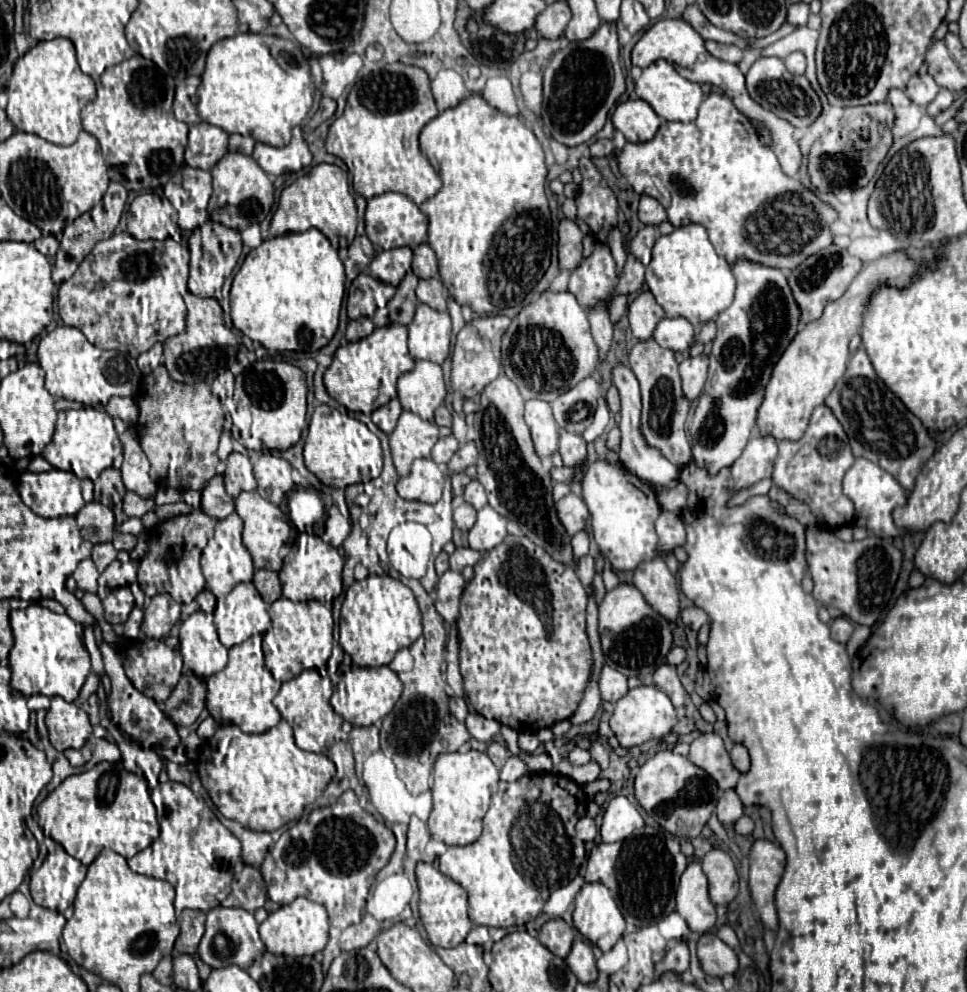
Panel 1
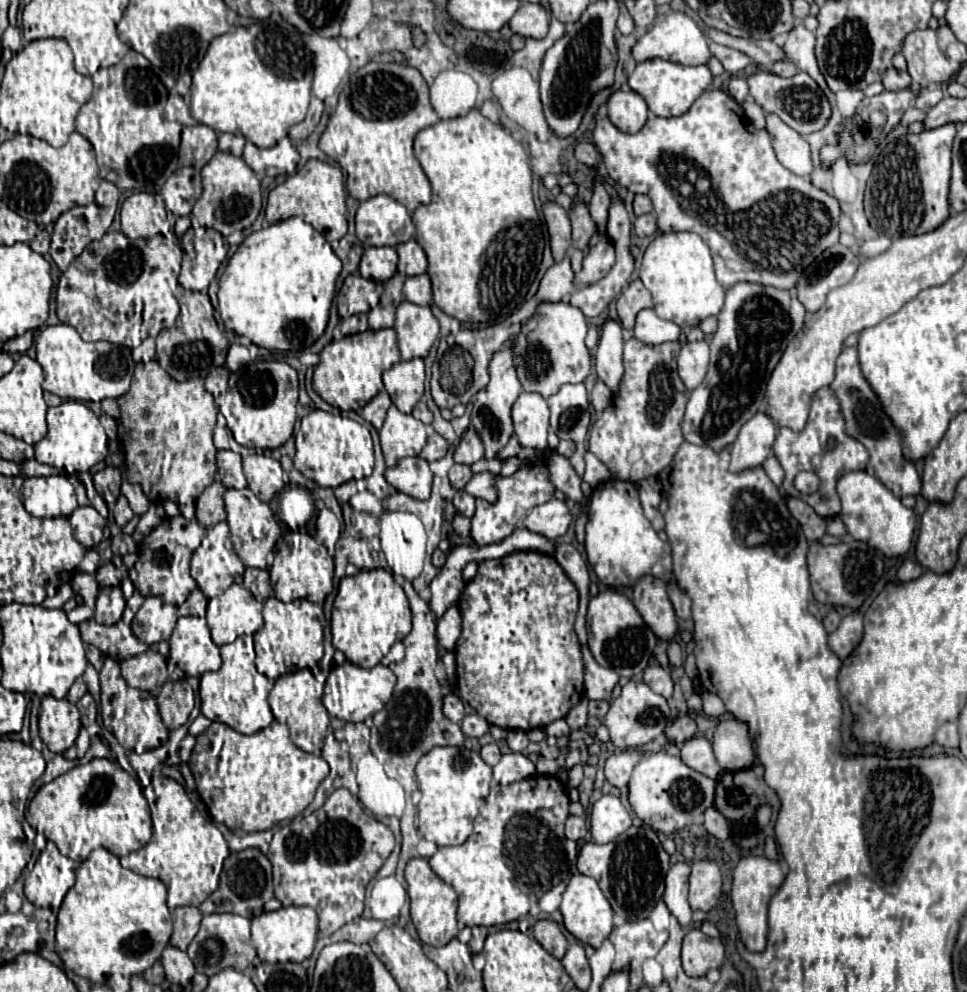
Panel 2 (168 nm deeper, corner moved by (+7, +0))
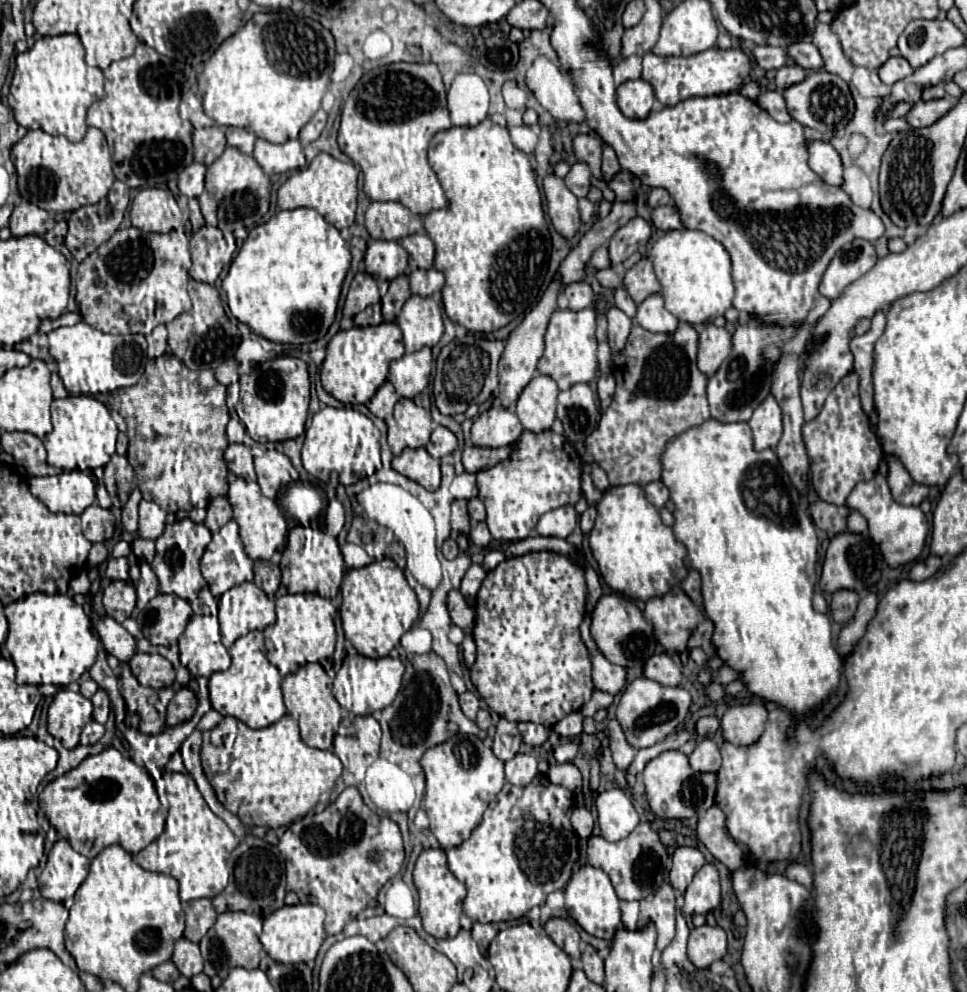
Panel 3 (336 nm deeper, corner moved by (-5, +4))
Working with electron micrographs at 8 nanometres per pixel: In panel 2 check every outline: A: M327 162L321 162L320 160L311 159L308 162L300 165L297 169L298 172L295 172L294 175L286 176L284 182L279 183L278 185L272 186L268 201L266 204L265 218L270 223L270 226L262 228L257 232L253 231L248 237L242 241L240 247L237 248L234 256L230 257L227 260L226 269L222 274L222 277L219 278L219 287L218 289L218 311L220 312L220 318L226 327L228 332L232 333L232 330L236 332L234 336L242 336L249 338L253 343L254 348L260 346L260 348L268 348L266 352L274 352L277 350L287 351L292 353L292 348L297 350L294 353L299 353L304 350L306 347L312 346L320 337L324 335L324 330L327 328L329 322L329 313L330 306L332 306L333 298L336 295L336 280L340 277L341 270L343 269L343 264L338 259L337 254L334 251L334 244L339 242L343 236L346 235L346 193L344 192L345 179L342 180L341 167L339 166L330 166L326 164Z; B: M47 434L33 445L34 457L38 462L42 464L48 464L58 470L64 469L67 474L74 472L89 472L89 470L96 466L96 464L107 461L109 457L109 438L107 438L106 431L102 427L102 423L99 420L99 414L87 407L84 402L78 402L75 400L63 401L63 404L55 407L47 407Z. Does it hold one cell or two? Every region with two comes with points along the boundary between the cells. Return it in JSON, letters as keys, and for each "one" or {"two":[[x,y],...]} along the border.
{"A":{"two":[[270,225],[291,215],[299,215],[332,245]]},"B":"one"}

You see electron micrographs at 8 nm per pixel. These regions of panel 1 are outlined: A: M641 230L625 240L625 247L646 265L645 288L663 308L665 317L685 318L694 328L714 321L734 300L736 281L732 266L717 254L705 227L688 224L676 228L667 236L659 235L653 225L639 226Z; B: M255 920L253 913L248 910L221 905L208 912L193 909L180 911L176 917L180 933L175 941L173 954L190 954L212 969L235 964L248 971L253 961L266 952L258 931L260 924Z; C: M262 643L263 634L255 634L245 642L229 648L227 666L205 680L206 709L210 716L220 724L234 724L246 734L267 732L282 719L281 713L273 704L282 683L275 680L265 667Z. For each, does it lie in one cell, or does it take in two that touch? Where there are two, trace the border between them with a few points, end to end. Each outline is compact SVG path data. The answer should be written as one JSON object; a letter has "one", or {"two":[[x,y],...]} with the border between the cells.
{"A":{"two":[[658,234],[651,248],[651,256],[647,265]]},"B":{"two":[[207,912],[205,914],[205,929],[197,944],[195,955]]},"C":"one"}

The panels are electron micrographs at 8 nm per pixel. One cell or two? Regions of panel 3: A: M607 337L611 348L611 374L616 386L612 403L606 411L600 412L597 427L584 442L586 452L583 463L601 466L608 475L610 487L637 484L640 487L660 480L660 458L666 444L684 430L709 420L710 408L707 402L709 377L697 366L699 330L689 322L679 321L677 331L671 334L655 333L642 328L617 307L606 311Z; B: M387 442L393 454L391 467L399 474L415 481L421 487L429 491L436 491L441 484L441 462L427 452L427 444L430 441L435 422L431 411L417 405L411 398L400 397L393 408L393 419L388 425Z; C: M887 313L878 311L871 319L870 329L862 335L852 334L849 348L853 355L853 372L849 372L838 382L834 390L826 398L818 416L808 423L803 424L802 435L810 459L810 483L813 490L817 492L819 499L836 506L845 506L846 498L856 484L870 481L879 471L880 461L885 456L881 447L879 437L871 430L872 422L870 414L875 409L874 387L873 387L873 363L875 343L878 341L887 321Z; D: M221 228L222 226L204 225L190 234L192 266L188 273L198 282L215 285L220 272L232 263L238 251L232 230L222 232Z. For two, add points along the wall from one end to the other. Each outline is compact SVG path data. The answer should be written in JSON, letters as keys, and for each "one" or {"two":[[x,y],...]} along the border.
{"A":{"two":[[634,322],[623,347],[617,352],[612,352]]},"B":{"two":[[426,447],[404,448],[397,455],[393,455]]},"C":{"two":[[853,372],[859,377],[858,396],[862,408],[868,415]]},"D":"one"}

